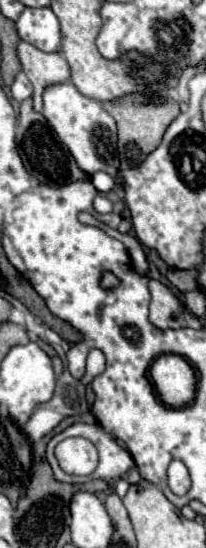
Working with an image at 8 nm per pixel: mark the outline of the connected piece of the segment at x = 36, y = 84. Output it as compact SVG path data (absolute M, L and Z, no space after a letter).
M28 42L18 44L18 58L22 72L28 76L34 88L34 108L42 110L42 92L50 84L60 84L70 80L70 66L60 52L42 52Z

